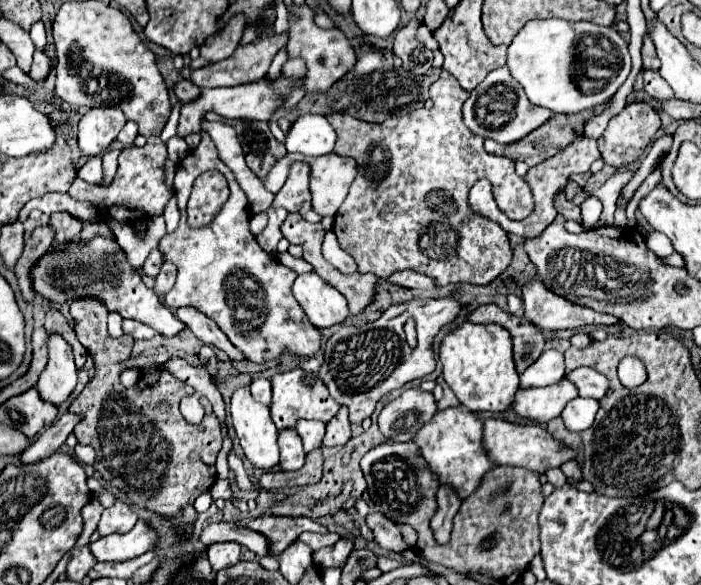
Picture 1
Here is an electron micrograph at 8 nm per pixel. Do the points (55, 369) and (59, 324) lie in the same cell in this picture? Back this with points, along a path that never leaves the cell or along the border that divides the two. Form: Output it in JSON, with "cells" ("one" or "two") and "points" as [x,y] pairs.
{"cells":"two","points":[[48,331],[59,333],[65,339],[65,342],[68,342],[72,346],[73,358],[78,371]]}

